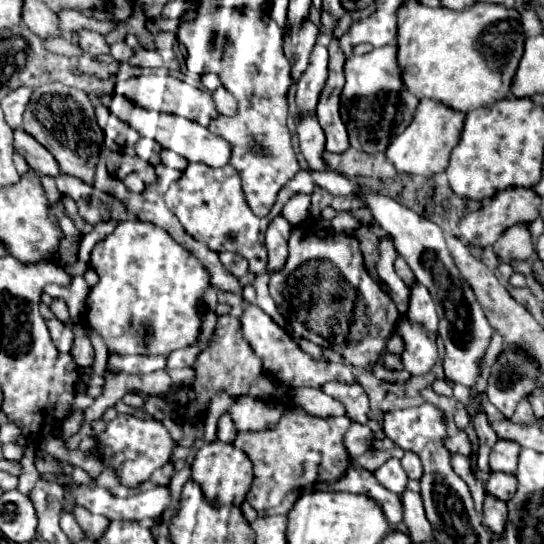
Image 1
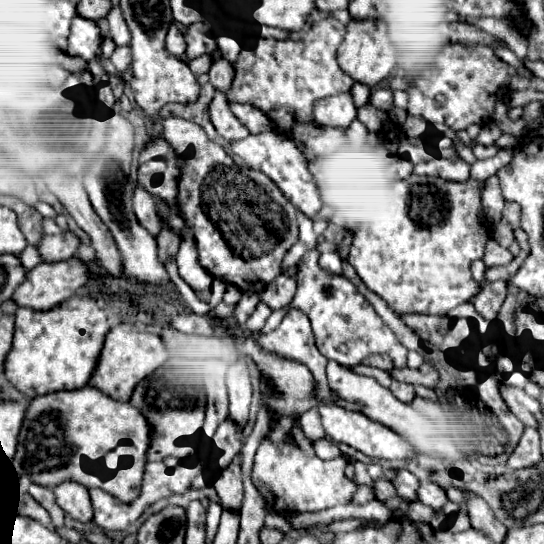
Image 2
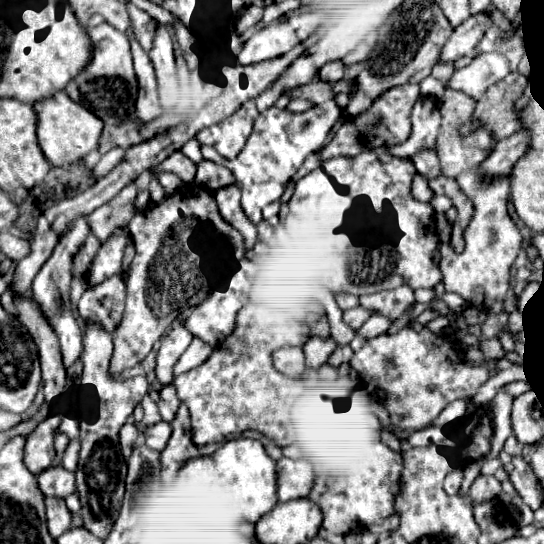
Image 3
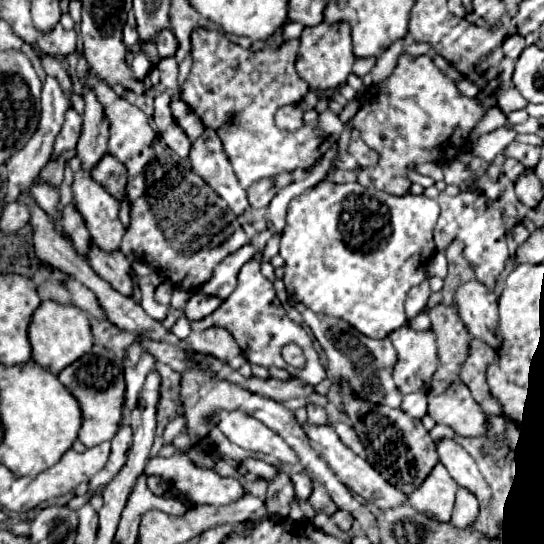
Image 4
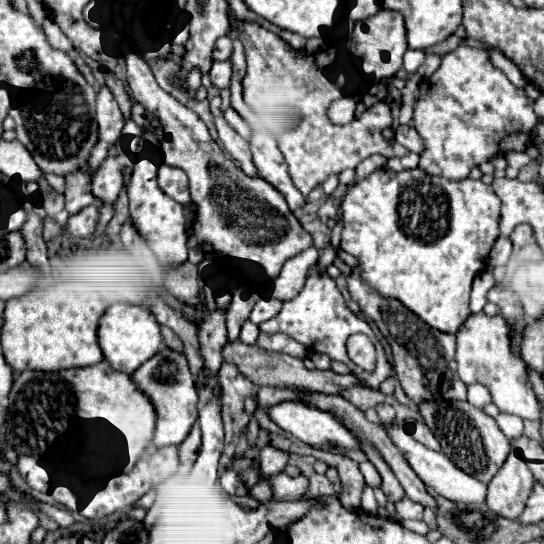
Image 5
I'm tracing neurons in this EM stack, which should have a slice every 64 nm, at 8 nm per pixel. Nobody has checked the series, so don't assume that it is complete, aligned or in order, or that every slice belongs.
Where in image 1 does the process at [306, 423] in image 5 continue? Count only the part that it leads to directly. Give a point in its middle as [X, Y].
[164, 94]

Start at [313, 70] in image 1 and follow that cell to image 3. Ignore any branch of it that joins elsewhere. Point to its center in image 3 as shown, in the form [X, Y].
[145, 25]

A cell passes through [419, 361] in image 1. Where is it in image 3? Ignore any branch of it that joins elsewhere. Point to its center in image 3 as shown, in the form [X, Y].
[103, 304]

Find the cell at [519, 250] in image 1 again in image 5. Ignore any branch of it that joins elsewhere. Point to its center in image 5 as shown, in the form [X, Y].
[82, 225]

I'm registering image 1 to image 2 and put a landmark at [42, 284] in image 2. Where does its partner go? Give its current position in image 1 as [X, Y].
[516, 208]

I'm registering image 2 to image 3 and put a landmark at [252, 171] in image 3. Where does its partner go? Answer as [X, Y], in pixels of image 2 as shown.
[316, 300]

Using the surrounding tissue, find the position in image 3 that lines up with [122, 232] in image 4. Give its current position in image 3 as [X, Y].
[128, 240]

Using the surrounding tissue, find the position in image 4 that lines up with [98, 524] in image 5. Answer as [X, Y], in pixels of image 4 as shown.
[24, 517]

